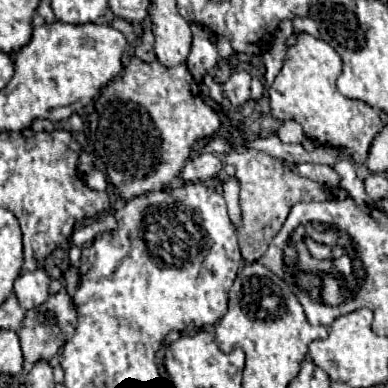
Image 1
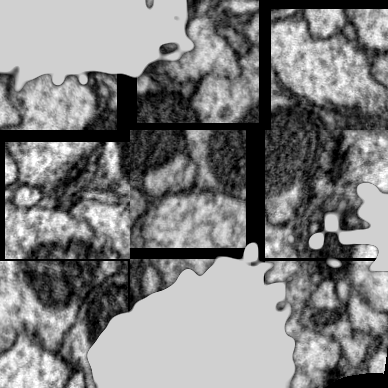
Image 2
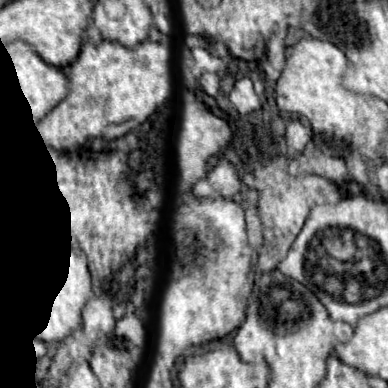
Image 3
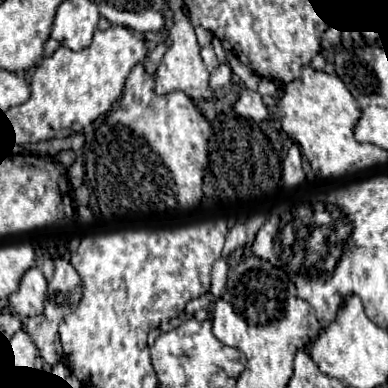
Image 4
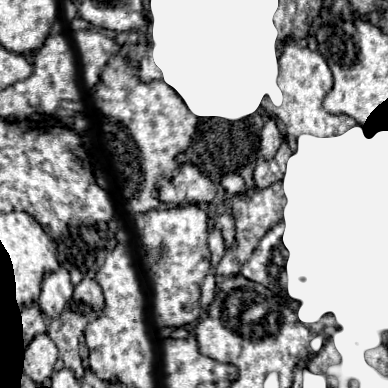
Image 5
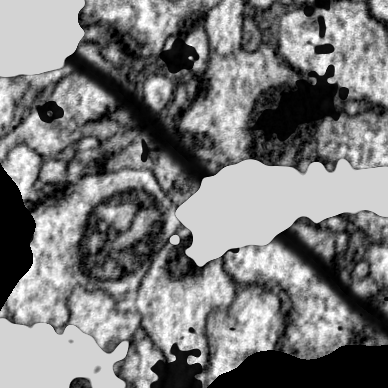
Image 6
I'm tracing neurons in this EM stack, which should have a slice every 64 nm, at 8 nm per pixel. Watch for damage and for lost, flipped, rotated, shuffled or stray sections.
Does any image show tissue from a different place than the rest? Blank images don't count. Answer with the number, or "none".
none

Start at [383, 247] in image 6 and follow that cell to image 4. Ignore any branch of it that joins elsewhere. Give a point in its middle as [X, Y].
[32, 296]

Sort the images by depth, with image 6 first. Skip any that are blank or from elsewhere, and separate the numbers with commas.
6, 1, 3, 5, 4, 2

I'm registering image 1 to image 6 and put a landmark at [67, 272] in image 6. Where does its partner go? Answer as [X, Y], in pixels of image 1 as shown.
[372, 288]

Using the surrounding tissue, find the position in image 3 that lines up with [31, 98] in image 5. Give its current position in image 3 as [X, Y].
[77, 122]

